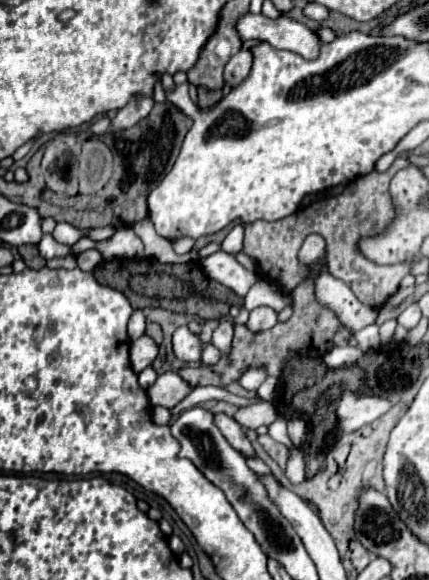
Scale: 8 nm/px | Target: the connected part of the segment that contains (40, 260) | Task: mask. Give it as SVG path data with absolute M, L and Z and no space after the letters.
M20 245L18 253L22 255L26 267L30 267L30 269L40 269L40 267L46 265L46 259L38 253L36 245Z

